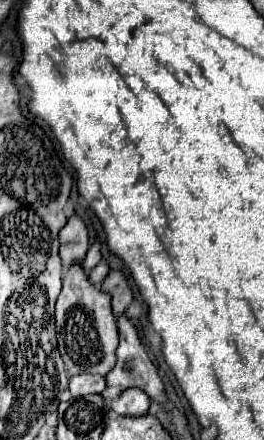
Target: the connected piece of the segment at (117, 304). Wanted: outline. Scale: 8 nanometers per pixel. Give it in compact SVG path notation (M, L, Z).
M109 272L109 276L101 284L101 292L107 292L111 296L111 308L115 318L121 316L125 308L133 302L133 294L127 284L127 278L121 272Z

